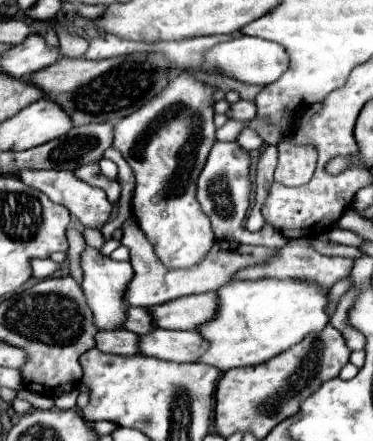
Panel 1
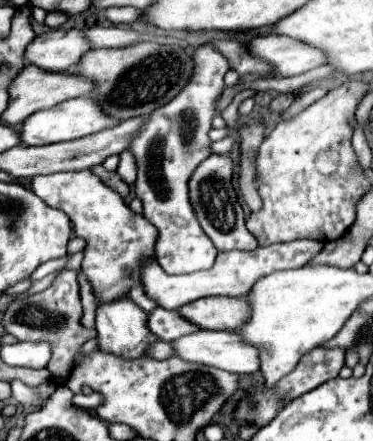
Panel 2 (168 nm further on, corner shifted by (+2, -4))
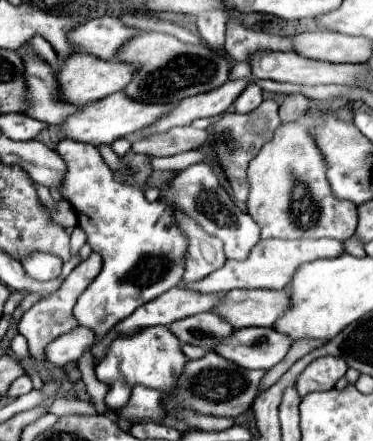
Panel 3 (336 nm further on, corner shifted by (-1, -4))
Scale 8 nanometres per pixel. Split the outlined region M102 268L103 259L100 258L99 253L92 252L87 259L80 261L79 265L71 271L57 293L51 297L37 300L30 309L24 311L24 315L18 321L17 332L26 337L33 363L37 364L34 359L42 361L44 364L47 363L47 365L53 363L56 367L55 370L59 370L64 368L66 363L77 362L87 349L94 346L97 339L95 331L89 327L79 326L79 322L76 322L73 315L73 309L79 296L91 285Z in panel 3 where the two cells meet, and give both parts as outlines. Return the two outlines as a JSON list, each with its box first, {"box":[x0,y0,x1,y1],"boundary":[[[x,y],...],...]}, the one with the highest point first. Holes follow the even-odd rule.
[{"box":[17,252,103,364],"boundary":[[[92,252],[87,259],[80,261],[79,265],[71,271],[57,293],[54,293],[51,297],[37,300],[30,309],[24,311],[24,315],[18,321],[17,332],[26,337],[30,358],[33,363],[37,364],[34,359],[35,361],[42,361],[44,364],[47,363],[45,353],[47,345],[55,341],[55,338],[62,337],[62,335],[70,333],[72,329],[78,328],[79,322],[76,322],[73,315],[76,301],[95,280],[95,277],[99,275],[102,268],[103,259],[100,258],[99,253]]]},{"box":[45,326,96,370],"boundary":[[[78,326],[70,333],[55,338],[45,349],[47,365],[53,363],[55,370],[59,370],[66,363],[77,362],[87,349],[94,346],[96,339],[95,331],[85,326]]]}]

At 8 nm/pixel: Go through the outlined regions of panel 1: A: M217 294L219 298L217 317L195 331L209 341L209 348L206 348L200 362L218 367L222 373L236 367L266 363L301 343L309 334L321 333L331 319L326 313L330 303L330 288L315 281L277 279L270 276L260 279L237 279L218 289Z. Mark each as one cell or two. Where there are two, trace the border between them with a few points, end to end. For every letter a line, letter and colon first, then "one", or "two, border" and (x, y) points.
A: one

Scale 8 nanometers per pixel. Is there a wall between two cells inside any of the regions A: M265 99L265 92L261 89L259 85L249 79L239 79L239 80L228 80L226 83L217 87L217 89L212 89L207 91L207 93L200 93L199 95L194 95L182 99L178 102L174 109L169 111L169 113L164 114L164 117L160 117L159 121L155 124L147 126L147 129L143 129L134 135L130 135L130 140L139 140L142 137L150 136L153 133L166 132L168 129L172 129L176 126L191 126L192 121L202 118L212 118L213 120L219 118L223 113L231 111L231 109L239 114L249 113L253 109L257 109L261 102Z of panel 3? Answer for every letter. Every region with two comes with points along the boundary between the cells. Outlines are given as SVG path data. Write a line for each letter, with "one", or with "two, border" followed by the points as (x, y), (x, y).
A: two, border (251, 80), (234, 99), (232, 109)

